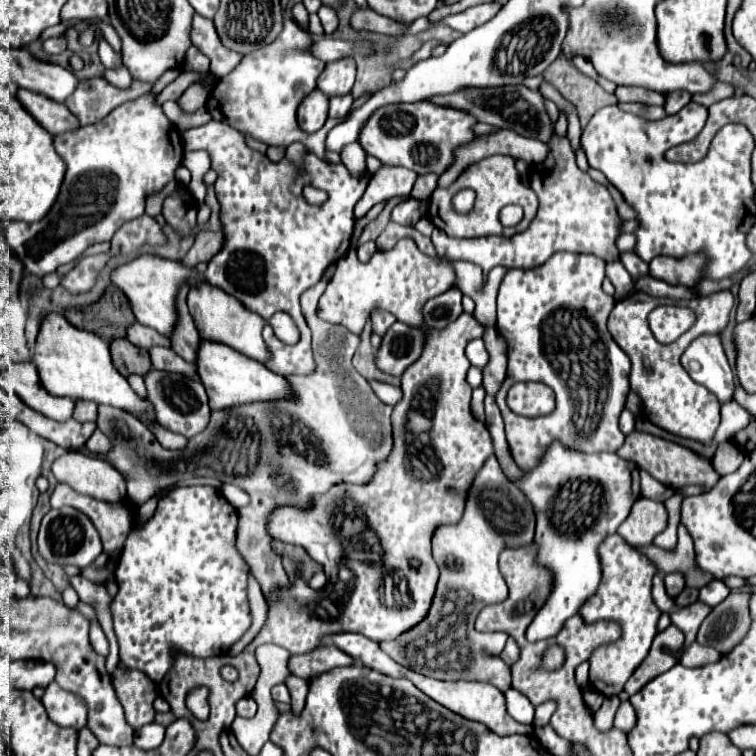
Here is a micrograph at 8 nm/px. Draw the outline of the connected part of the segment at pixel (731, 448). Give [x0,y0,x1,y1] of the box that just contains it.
[714,441,744,475]

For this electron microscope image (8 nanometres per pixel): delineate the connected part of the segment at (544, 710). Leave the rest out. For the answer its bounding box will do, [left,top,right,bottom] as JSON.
[534,701,556,725]

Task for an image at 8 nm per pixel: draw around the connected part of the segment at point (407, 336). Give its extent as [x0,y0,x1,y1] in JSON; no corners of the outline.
[376,323,424,375]

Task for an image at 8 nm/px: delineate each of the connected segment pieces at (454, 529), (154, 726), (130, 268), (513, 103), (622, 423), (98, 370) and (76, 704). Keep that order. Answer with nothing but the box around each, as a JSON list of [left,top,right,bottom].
[[432,455,534,631],[134,723,164,749],[110,253,198,335],[428,85,552,143],[619,408,636,435],[34,313,154,421],[42,681,88,729]]

